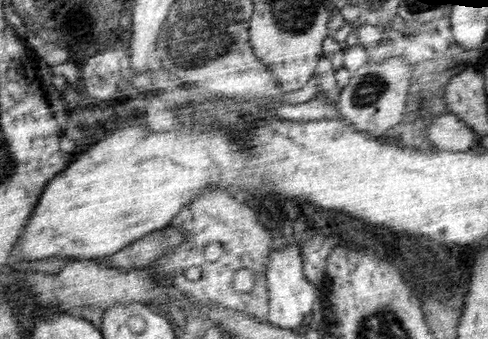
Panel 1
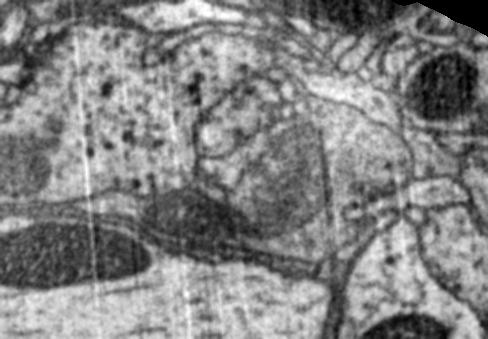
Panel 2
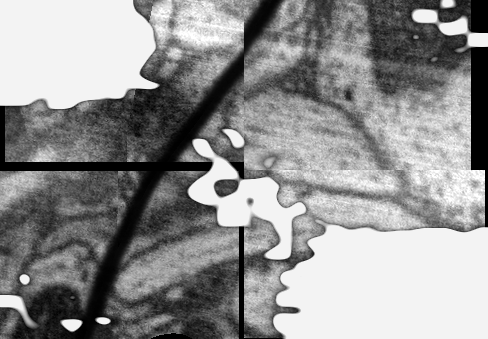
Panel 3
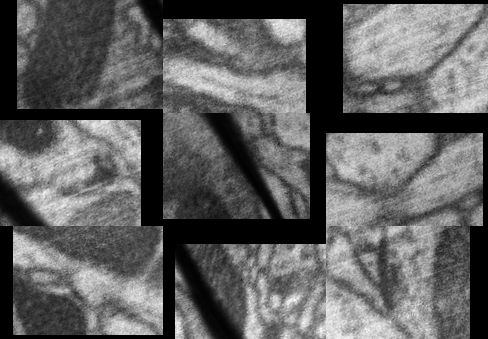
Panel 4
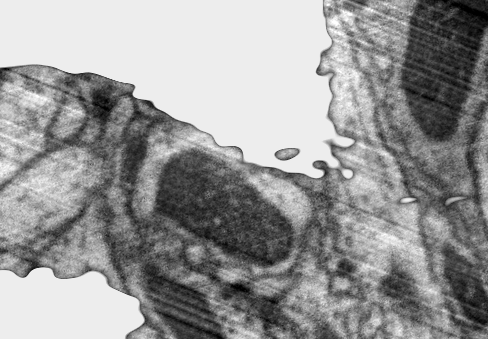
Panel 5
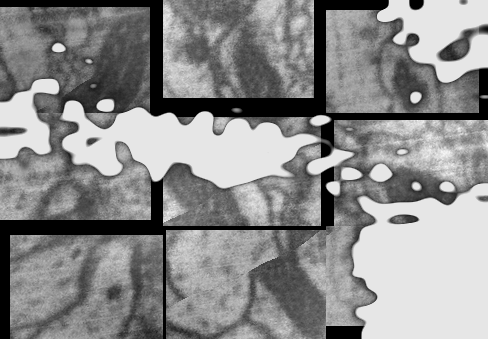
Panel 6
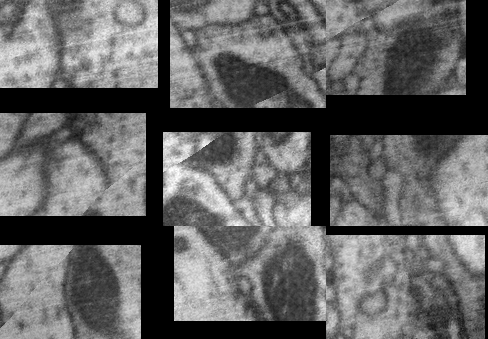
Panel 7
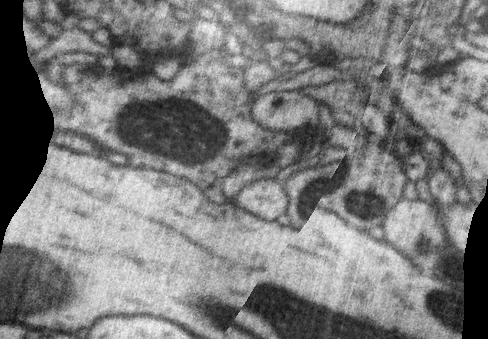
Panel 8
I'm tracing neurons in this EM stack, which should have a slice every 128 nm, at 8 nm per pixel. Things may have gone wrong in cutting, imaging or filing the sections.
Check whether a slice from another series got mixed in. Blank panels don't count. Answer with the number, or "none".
2

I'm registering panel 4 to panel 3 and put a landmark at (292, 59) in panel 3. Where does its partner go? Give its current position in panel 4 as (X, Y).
(354, 232)

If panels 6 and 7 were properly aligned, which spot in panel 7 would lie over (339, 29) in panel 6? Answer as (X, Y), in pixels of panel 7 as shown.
(355, 268)

